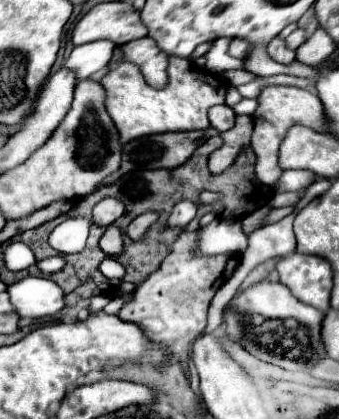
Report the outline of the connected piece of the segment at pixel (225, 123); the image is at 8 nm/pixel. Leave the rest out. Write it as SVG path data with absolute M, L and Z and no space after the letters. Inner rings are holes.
M222 104L222 106L212 106L210 112L208 112L208 118L210 118L210 124L212 128L224 132L224 130L230 130L236 122L236 114L230 106Z

